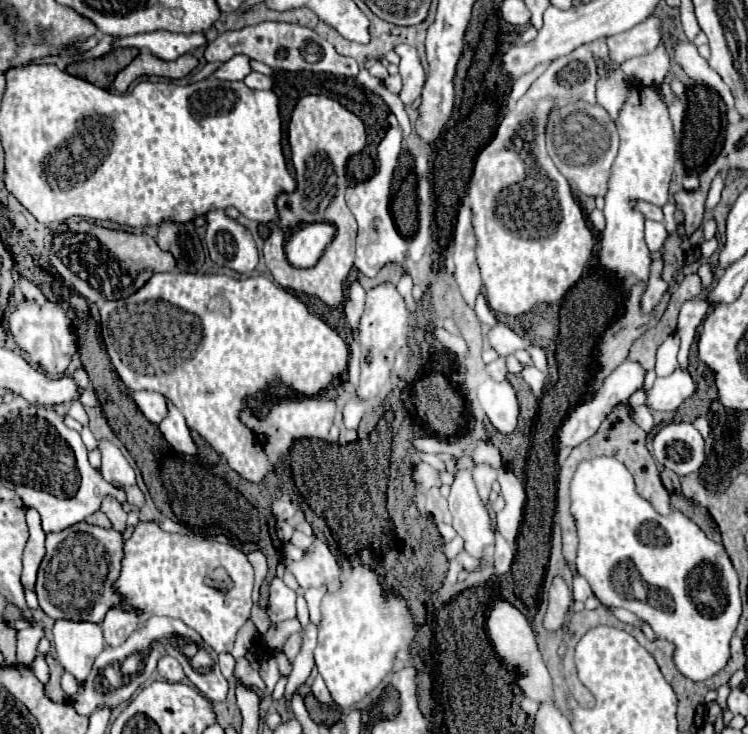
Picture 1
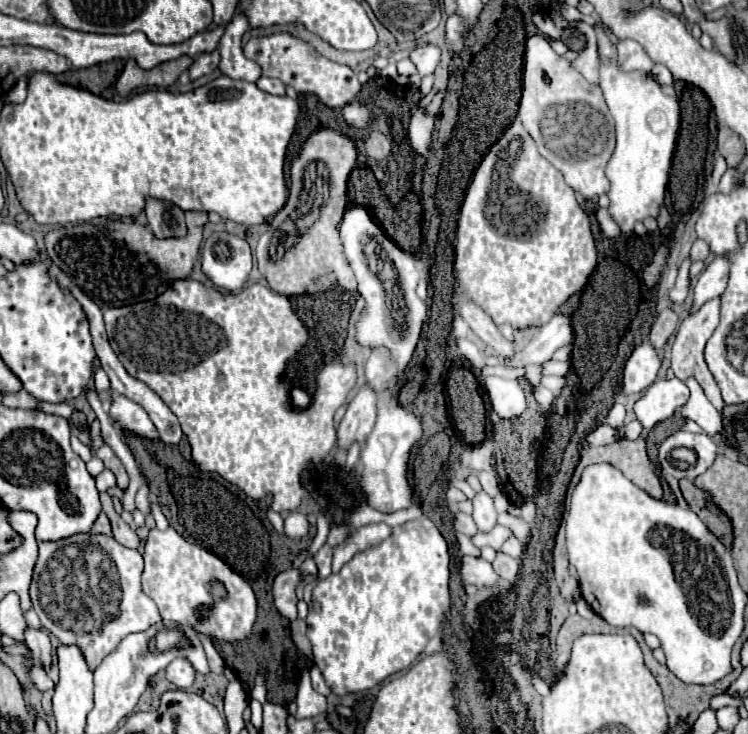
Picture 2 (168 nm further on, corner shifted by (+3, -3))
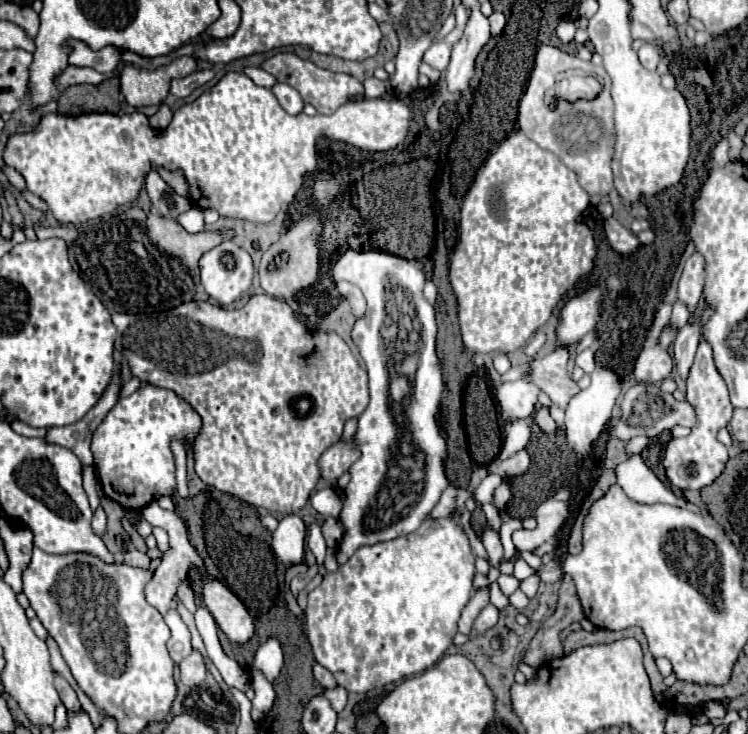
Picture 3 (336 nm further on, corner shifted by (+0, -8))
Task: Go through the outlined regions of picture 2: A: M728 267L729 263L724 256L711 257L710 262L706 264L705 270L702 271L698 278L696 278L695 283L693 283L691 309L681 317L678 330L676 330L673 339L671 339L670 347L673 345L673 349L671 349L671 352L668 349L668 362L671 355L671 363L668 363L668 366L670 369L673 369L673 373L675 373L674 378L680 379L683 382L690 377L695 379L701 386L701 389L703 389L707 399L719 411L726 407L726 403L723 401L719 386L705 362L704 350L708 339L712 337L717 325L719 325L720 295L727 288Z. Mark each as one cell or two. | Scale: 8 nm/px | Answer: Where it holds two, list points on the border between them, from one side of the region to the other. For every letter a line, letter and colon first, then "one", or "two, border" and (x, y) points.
A: two, border (719, 298), (712, 298), (696, 311), (687, 313)

